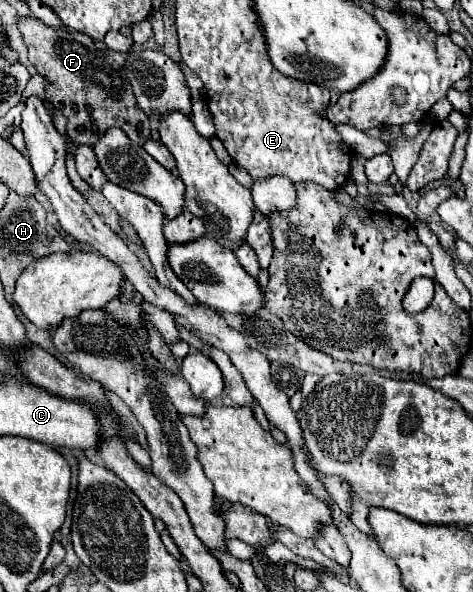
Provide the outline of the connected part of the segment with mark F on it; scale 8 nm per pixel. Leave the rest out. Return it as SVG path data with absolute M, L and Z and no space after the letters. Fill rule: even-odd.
M22 16L18 20L18 28L28 48L30 66L48 80L48 86L44 88L46 100L68 118L66 138L70 142L94 146L94 142L112 126L122 128L136 144L150 138L150 120L136 106L132 88L124 78L124 70L122 66L118 68L110 52L98 50L94 40L82 32L56 30L38 18Z

